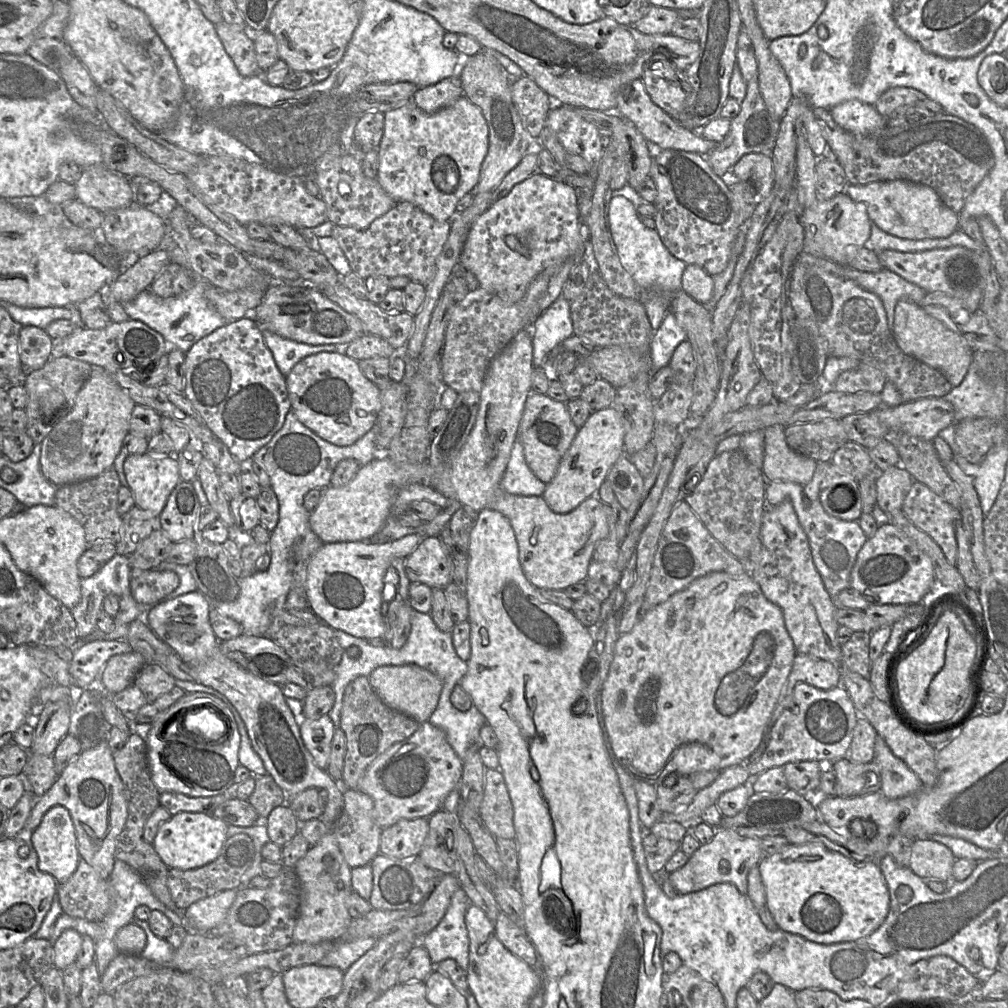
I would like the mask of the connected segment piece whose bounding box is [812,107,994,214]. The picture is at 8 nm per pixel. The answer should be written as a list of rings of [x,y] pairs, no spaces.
[[[815,107],[812,111],[852,185],[891,180],[924,184],[931,187],[943,203],[958,214],[994,164],[985,135],[976,126],[950,114],[937,114],[913,124],[886,126],[874,134],[858,135],[840,127],[828,110]]]

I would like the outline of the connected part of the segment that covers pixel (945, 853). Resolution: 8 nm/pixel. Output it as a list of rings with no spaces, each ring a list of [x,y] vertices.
[[[917,839],[912,845],[909,868],[922,879],[951,883],[955,861],[952,851],[945,845],[932,839]]]

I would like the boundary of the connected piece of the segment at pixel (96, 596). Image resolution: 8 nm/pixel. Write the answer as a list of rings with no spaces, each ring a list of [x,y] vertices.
[[[116,553],[95,574],[81,578],[80,601],[70,610],[77,625],[79,640],[85,640],[97,629],[105,596],[130,594],[130,573],[128,556]]]

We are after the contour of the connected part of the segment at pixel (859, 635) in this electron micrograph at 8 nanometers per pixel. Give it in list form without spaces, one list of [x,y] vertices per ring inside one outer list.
[[[854,631],[841,646],[841,667],[868,679],[871,662],[869,659],[869,632]]]

